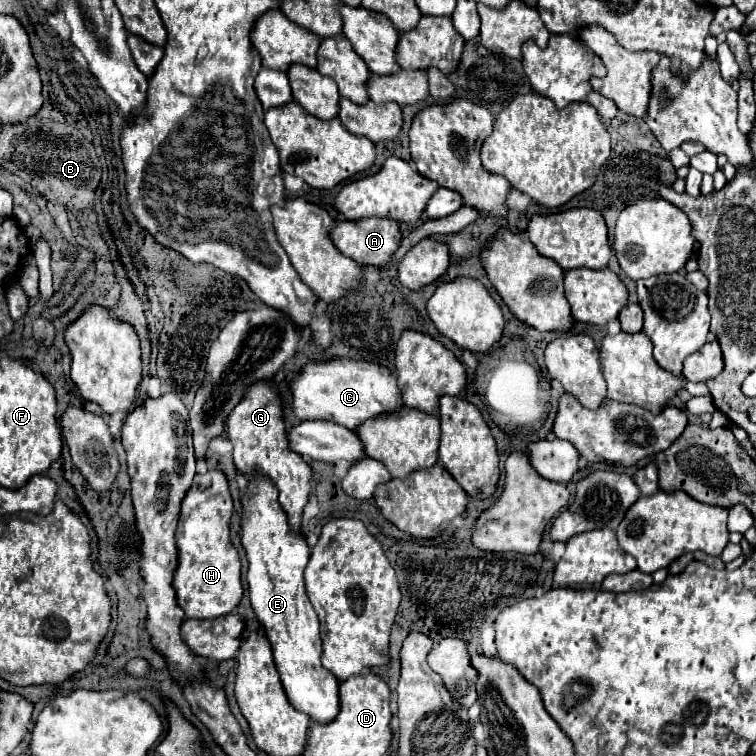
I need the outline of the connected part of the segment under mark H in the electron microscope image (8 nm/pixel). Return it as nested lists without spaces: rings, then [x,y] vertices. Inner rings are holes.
[[[222,471],[196,475],[188,495],[184,497],[178,523],[178,569],[174,573],[174,589],[178,605],[192,619],[218,619],[234,611],[242,599],[240,559],[230,543],[232,497]]]

